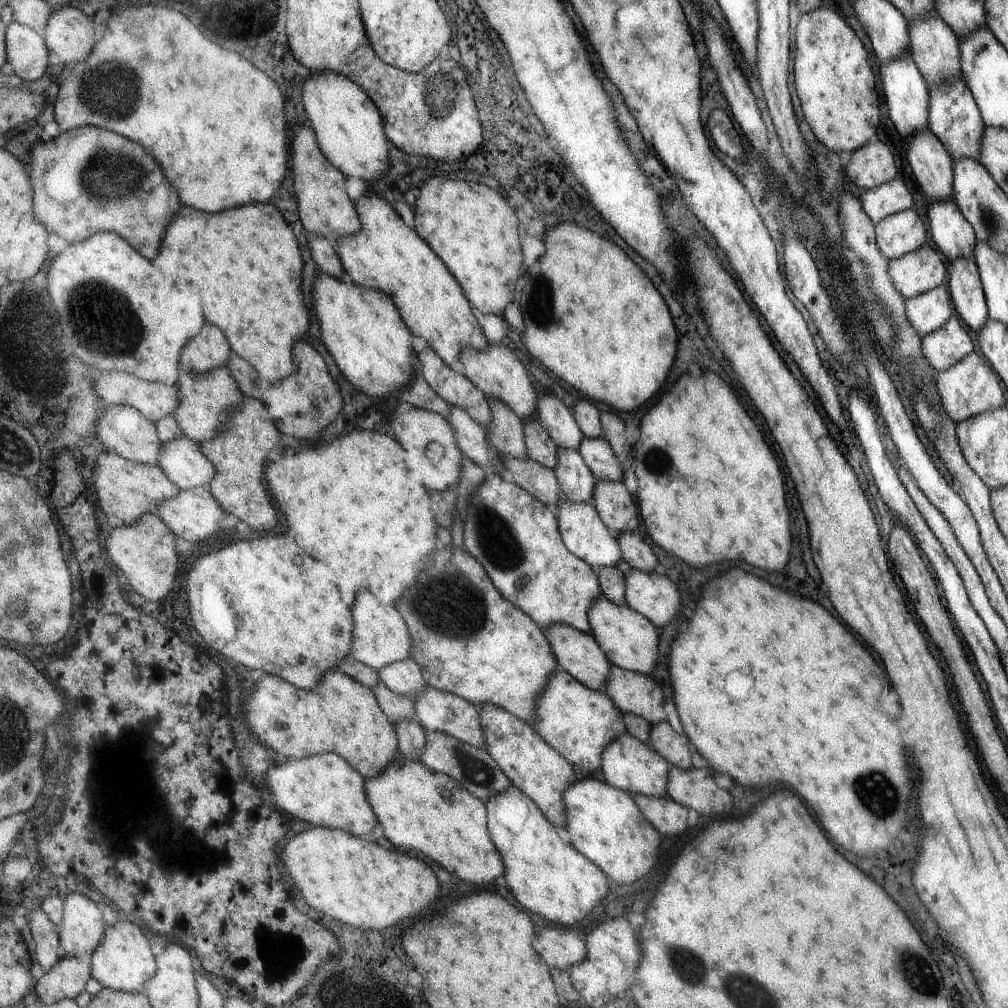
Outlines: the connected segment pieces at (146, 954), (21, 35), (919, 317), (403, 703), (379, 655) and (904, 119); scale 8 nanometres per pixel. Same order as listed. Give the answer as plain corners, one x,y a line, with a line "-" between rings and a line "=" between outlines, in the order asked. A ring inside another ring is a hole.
119,919
115,924
106,925
106,938
102,945
89,958
92,966
92,975
103,984
120,991
139,991
146,986
146,982
155,976
158,971
157,956
149,948
149,940
143,934
136,922
=
15,19
7,31
7,54
15,74
26,81
41,78
49,68
49,47
44,35
=
943,285
905,300
905,314
921,337
937,330
951,316
951,301
=
381,680
373,686
372,692
389,720
395,721
394,728
399,719
415,719
414,701
410,697
394,693
=
363,588
363,592
359,592
357,602
354,604
353,614
354,642
350,648
350,655
354,659
377,671
387,663
410,656
413,642
406,621
393,605
377,602
377,598
=
905,52
893,61
881,63
879,67
881,92
886,102
887,116
903,141
918,132
928,130
929,88
912,58
909,52

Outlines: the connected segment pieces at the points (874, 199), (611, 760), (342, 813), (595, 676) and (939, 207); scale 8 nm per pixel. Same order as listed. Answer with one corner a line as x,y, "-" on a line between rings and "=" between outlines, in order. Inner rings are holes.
898,177
862,191
858,200
873,223
897,211
907,210
911,206
911,194
=
629,733
619,735
611,742
601,756
599,778
607,784
634,795
666,798
666,784
669,774
669,762
658,755
648,742
637,740
=
317,754
317,756
311,756
311,758
303,758
303,760
297,760
297,758
291,758
287,760
285,764
279,764
279,766
273,766
267,774
267,780
269,780
269,786
273,790
273,796
277,800
277,806
305,822
315,824
320,827
331,827
341,829
355,836
365,836
371,832
373,824
375,824
375,816
373,816
373,810
366,793
365,780
366,776
360,773
358,769
351,766
348,760
343,760
343,756
337,754
=
552,624
542,630
553,650
559,668
590,689
603,690
606,680
609,679
611,664
591,634
581,632
566,624
=
953,200
928,201
927,220
930,224
931,242
949,260
973,259
977,238
970,221
962,215

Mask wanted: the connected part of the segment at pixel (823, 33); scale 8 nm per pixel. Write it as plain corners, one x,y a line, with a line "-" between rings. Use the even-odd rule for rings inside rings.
818,6
809,12
803,13
797,24
795,33
795,58
793,69
793,90
797,92
802,115
810,126
815,138
831,152
841,150
853,152
865,145
865,142
875,134
879,124
879,102
875,92
875,76
867,62
867,52
861,46
855,32
845,24
845,20
825,8

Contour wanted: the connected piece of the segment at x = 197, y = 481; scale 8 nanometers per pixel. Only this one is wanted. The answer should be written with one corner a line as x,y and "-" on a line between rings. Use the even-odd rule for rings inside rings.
187,435
162,444
159,466
181,490
208,486
217,472
200,444

